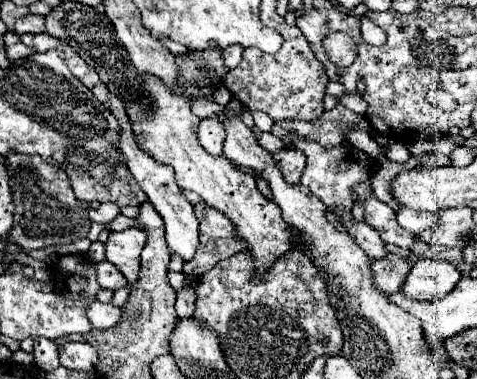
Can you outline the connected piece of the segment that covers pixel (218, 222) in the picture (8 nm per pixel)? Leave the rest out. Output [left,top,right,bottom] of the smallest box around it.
[183,204,247,278]

